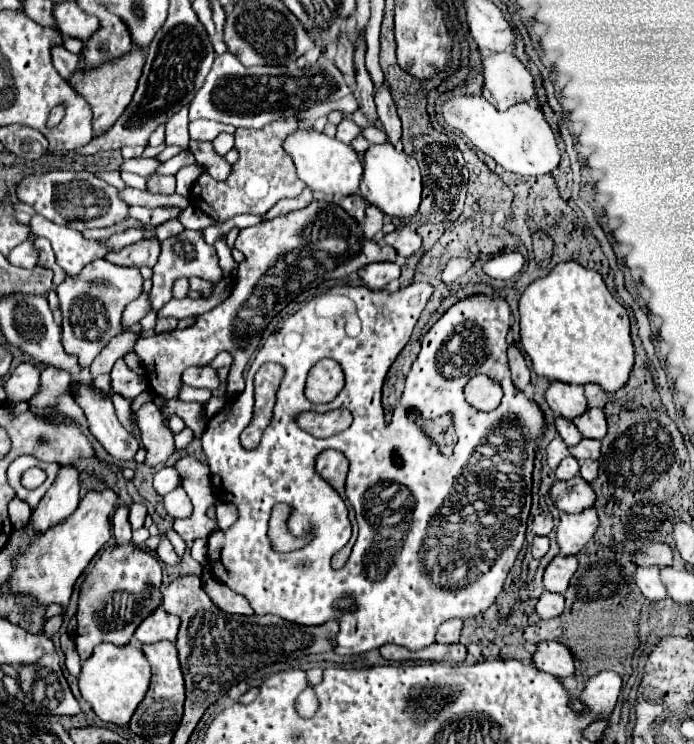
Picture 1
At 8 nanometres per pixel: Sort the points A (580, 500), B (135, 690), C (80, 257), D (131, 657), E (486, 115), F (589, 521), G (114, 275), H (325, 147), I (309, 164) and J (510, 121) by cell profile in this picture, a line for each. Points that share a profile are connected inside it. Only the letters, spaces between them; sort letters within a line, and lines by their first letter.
A
B D
C
E J
F
G
H I

